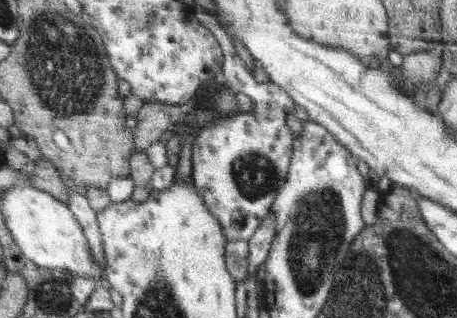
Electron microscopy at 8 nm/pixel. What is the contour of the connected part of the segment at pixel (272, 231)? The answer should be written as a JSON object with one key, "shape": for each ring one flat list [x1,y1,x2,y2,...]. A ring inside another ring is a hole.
{"shape":[[270,212,267,219,263,221,259,228,256,229,255,235,248,242,248,277,251,277,256,272,259,265,264,263,268,258,273,238,277,233,276,223,274,221,274,213]]}

